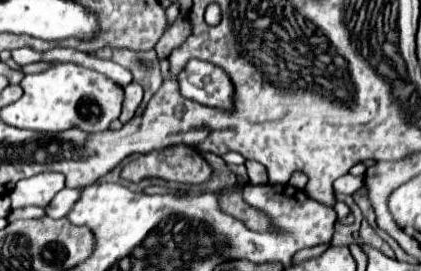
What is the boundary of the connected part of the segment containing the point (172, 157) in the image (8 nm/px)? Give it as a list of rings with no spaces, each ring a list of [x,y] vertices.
[[[175,144],[175,146],[151,150],[143,154],[141,158],[127,162],[121,170],[121,180],[129,180],[129,182],[141,182],[145,178],[161,178],[161,180],[179,182],[185,186],[201,186],[203,182],[211,180],[211,176],[213,176],[213,168],[209,166],[209,162],[201,156],[197,148],[187,146],[187,144]]]

